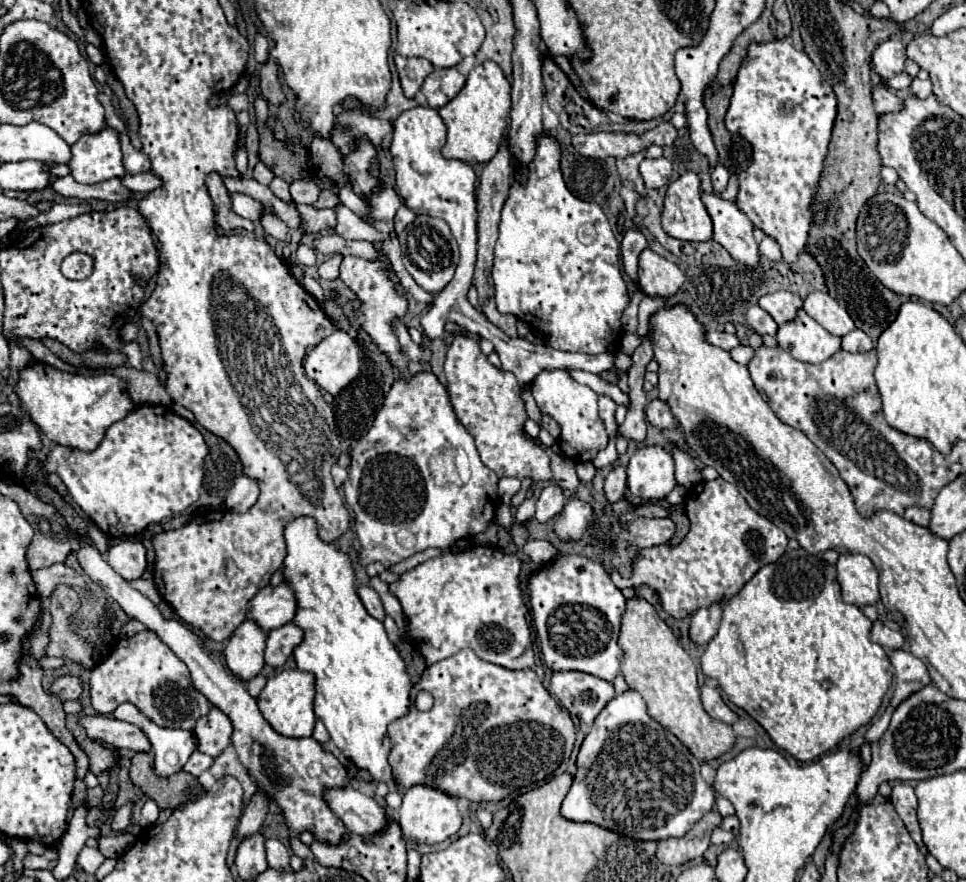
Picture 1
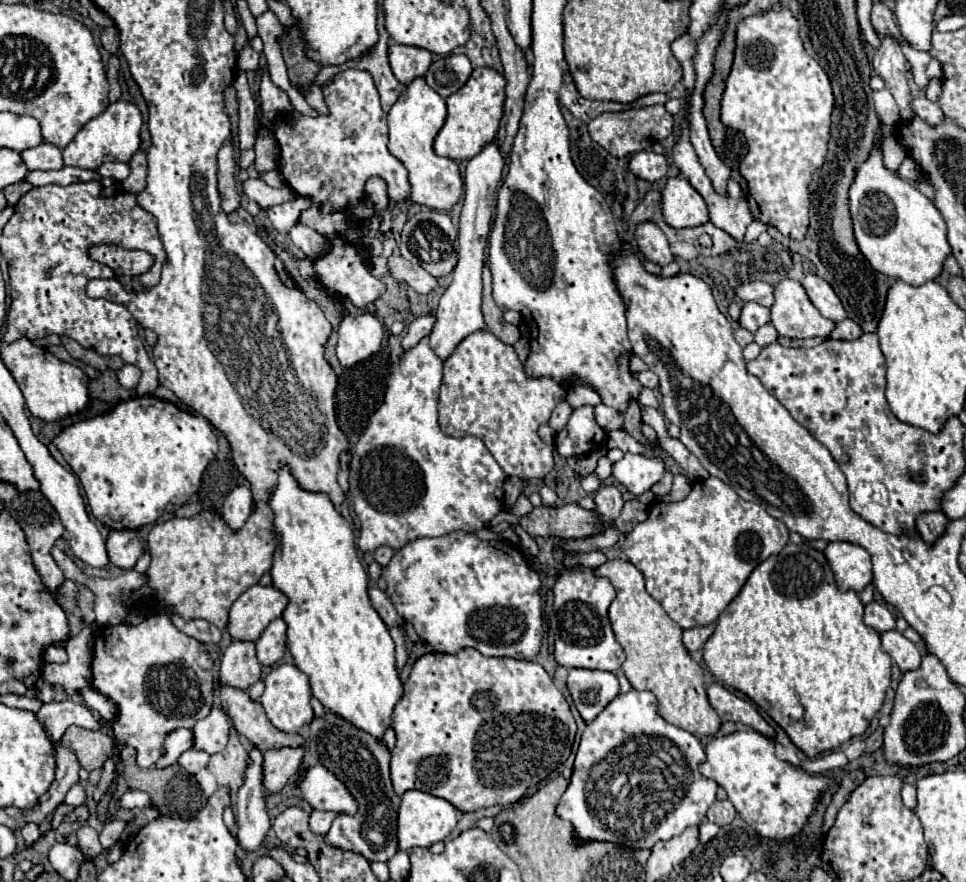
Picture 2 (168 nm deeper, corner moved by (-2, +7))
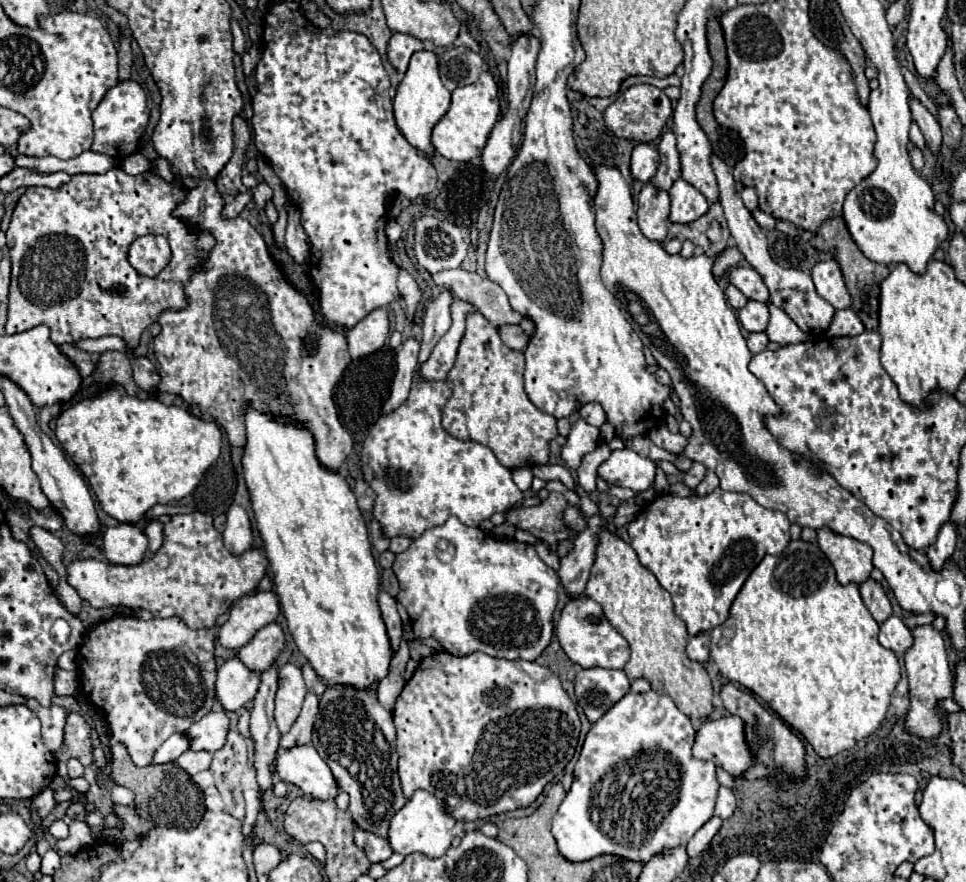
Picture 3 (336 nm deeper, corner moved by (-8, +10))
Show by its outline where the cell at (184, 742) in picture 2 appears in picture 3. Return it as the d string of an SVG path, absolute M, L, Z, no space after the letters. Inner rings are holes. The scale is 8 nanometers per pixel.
M173 734L169 740L165 740L165 744L155 752L153 764L167 764L167 762L175 762L185 750L189 750L189 738L187 734Z

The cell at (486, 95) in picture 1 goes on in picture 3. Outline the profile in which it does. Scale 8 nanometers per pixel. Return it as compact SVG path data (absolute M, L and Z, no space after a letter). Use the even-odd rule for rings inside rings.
M485 70L485 72L481 72L481 76L475 84L457 88L453 92L451 108L433 128L431 142L441 156L445 156L449 160L457 160L457 162L467 162L481 154L497 118L499 118L499 88L497 88L493 76Z

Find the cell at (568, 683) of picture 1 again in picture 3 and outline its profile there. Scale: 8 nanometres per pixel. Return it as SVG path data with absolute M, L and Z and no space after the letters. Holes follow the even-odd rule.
M587 668L579 670L575 676L577 702L591 724L597 722L627 692L629 678L623 670Z

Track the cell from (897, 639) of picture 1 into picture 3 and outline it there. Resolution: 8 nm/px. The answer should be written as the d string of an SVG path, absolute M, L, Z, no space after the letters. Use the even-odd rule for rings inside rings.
M869 578L865 584L859 586L859 590L861 590L861 598L863 598L867 610L871 612L871 616L873 616L879 624L883 624L887 618L893 616L891 602L889 602L887 594L883 592L881 584L877 584L875 580Z

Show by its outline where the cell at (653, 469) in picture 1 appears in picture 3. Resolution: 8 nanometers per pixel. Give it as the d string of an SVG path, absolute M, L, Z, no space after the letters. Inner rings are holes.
M629 448L613 450L609 460L599 466L599 476L605 482L631 488L633 492L645 492L647 488L651 488L655 482L655 474L655 462L639 456Z

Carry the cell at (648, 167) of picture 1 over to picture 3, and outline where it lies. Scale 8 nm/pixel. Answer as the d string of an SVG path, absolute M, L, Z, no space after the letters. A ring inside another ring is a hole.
M637 144L631 154L631 176L639 182L651 182L659 168L659 152L653 144Z

